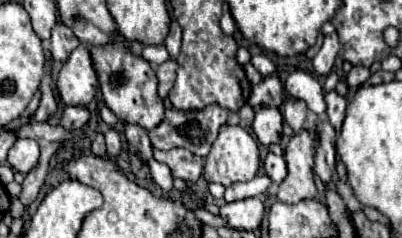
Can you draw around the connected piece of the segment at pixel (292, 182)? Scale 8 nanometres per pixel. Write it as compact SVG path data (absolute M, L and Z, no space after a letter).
M304 129L298 135L294 135L284 151L284 159L288 165L288 175L278 187L278 201L282 203L298 203L298 199L318 199L324 203L324 185L316 183L314 175L314 143L316 143L316 131L314 129Z

